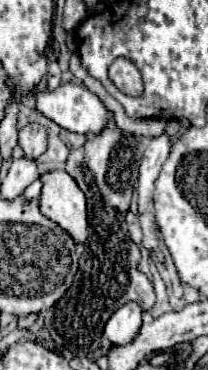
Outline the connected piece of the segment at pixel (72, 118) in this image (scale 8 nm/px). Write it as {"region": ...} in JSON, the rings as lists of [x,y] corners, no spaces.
{"region":[[[65,83],[61,87],[57,87],[55,91],[43,91],[37,93],[37,109],[49,117],[51,121],[55,121],[59,127],[73,131],[73,133],[91,133],[91,135],[99,135],[113,119],[111,111],[101,103],[101,99],[91,93],[85,85],[75,85],[75,83]]]}

